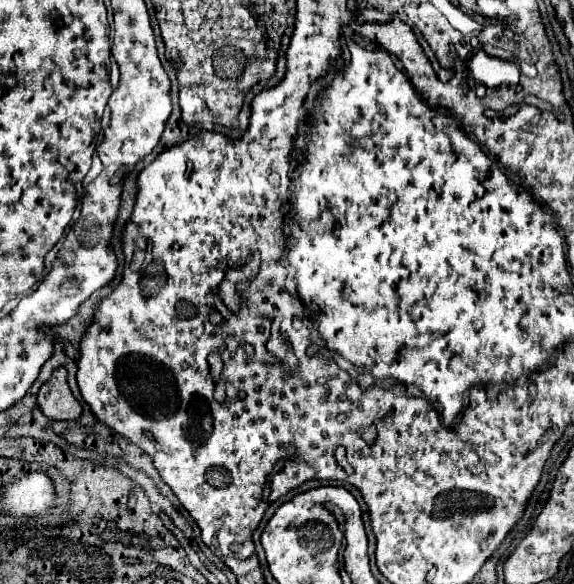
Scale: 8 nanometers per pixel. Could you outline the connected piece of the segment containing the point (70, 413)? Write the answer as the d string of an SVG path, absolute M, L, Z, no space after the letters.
M56 368L38 392L38 406L50 420L76 420L82 414L82 404L72 396L66 376L64 368Z

